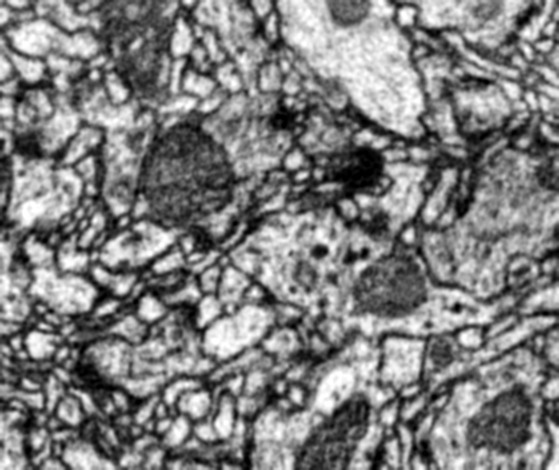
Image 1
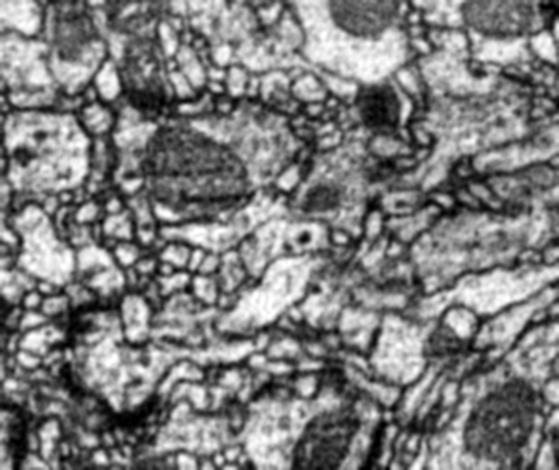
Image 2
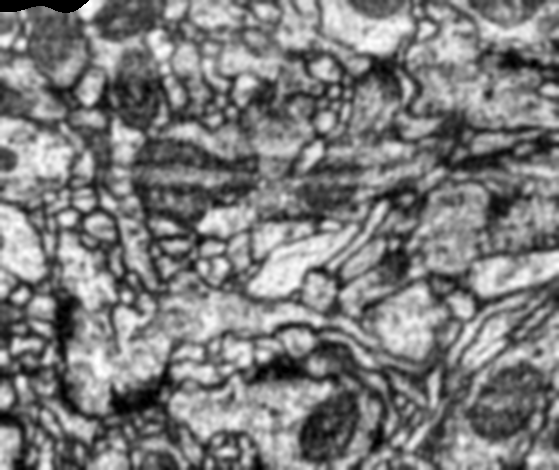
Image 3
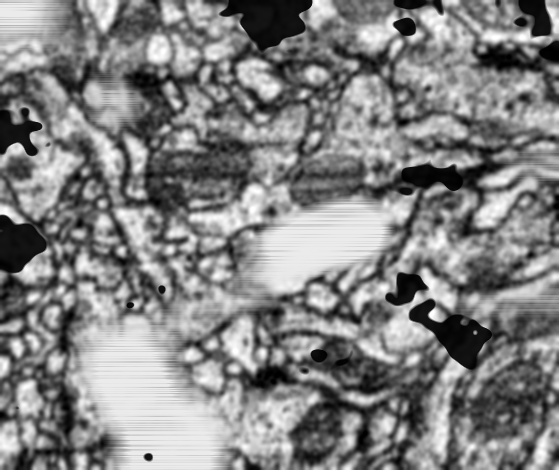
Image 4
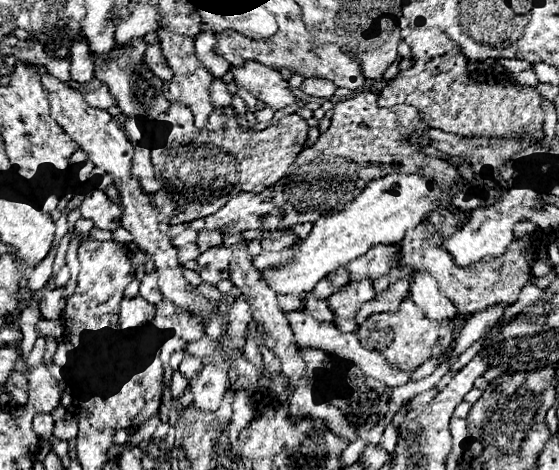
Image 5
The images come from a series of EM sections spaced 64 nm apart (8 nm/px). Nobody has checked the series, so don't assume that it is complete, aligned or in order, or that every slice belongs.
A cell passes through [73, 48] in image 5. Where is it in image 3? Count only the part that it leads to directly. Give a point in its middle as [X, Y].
[88, 91]

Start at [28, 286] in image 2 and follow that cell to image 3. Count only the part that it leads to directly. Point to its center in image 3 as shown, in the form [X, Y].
[0, 283]

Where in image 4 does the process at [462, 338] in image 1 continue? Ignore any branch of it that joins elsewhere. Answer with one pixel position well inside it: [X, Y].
[439, 291]

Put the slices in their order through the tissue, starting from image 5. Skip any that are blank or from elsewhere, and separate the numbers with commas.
5, 4, 3, 2, 1

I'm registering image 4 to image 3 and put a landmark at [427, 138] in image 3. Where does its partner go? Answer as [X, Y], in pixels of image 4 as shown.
[421, 142]

